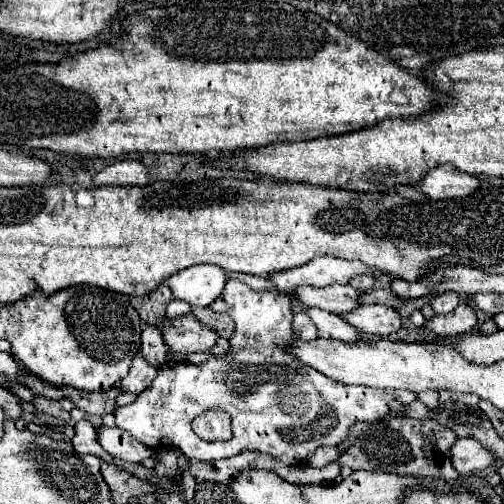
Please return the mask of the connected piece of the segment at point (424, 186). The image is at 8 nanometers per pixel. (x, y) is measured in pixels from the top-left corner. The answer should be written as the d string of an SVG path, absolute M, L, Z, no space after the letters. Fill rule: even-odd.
M451 165L429 171L421 183L421 191L431 199L465 199L479 187L481 181L477 177L461 173Z

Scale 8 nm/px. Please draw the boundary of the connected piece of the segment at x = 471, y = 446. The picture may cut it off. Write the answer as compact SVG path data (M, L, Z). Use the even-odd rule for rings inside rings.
M457 439L451 447L451 459L453 459L453 467L457 473L461 475L469 475L475 471L483 471L491 465L491 461L495 461L493 455L489 455L489 451L485 451L481 447L481 443L477 443L475 439Z

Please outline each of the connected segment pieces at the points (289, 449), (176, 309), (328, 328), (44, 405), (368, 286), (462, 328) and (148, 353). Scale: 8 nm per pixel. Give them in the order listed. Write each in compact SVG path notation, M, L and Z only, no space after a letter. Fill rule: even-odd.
M229 279L223 289L223 295L211 305L211 309L225 311L235 319L235 333L229 339L231 345L229 353L223 357L211 357L201 365L191 363L163 365L153 383L147 387L147 391L139 393L131 405L119 407L115 411L115 425L119 429L129 431L143 445L151 449L177 447L185 453L185 457L201 461L227 459L249 449L269 453L287 465L299 465L309 455L313 455L317 447L321 445L335 447L343 443L355 423L373 423L389 413L389 403L395 401L393 393L337 383L333 379L327 379L313 367L301 363L297 357L289 353L289 345L293 343L293 331L291 331L293 309L291 299L285 293L253 291L245 283ZM207 409L221 409L231 417L233 437L229 441L207 443L193 433L191 419Z
M171 301L167 305L167 315L169 317L181 317L181 315L187 315L191 313L191 305L185 303L185 301Z
M307 309L307 315L315 323L317 335L321 339L337 339L343 343L359 343L361 341L361 333L355 327L351 327L349 323L345 323L339 315L327 313L323 309Z
M35 397L33 405L35 405L37 411L52 415L56 418L64 420L70 418L69 412L66 412L61 407L59 407L59 401L53 401L53 399L45 399L45 397Z
M357 275L357 277L353 277L349 281L349 285L355 287L357 291L361 291L361 293L371 291L373 289L373 283L375 283L375 277L371 277L371 275Z
M459 303L459 307L447 315L437 315L435 319L425 323L425 329L437 337L461 335L473 331L477 325L477 313L473 307Z
M147 325L141 335L141 353L143 353L145 361L159 367L165 363L167 351L169 351L169 347L161 339L161 329L155 325Z

